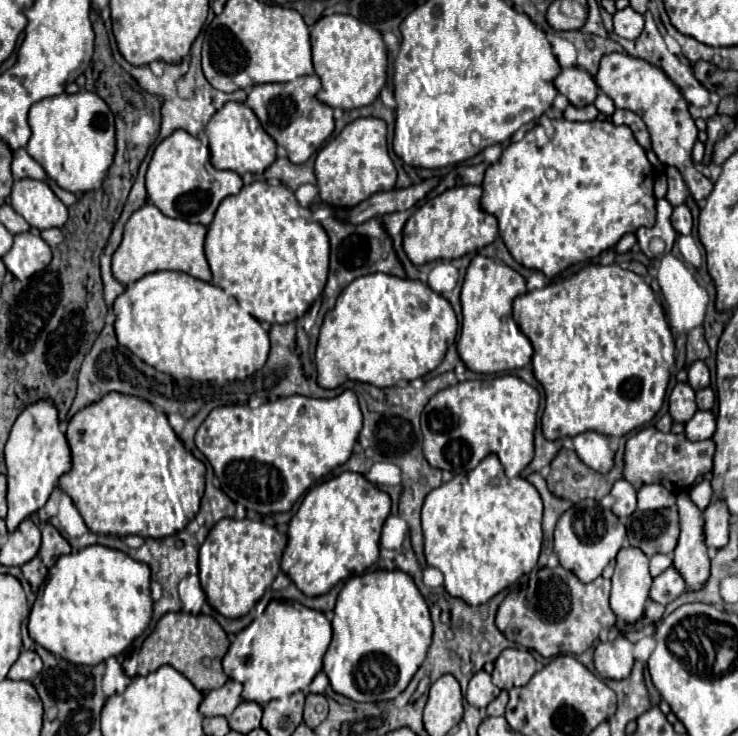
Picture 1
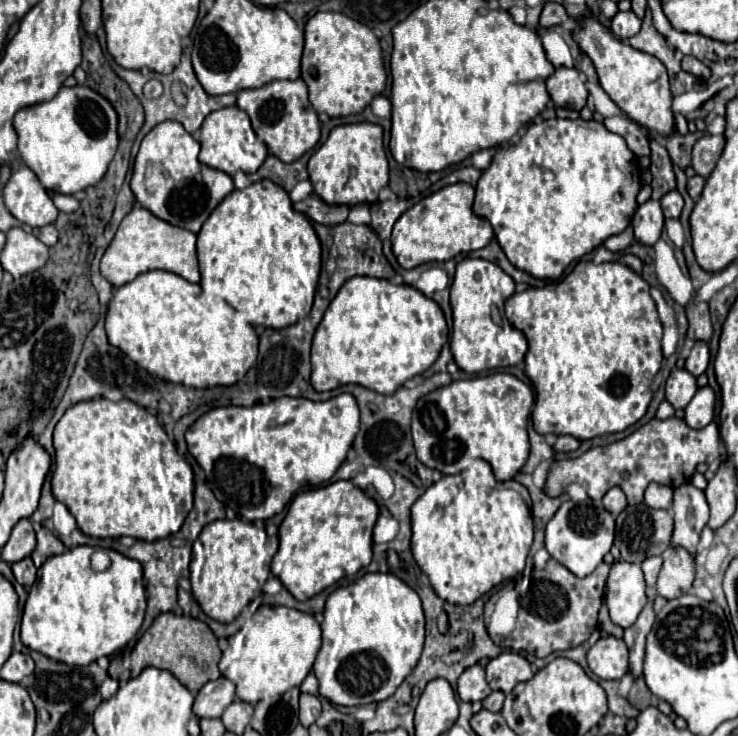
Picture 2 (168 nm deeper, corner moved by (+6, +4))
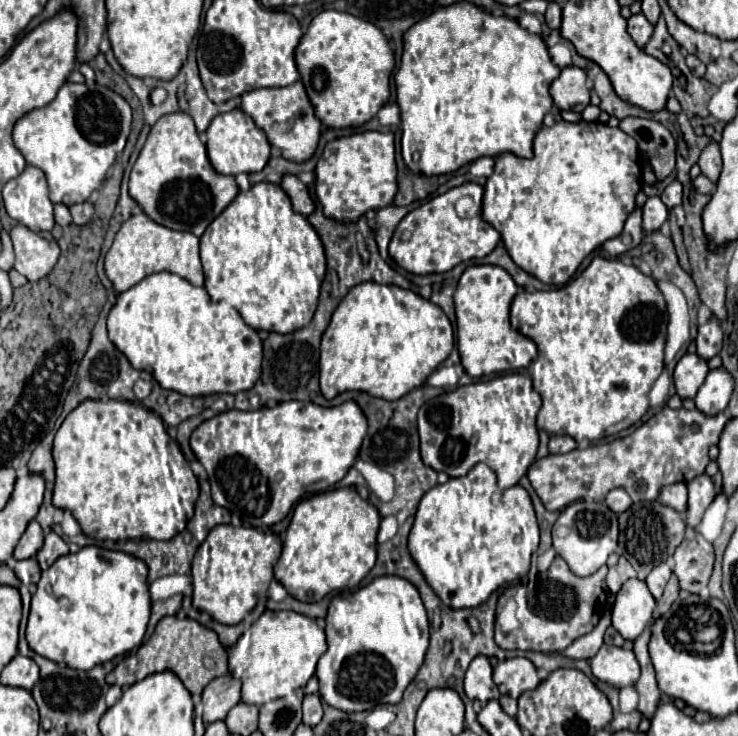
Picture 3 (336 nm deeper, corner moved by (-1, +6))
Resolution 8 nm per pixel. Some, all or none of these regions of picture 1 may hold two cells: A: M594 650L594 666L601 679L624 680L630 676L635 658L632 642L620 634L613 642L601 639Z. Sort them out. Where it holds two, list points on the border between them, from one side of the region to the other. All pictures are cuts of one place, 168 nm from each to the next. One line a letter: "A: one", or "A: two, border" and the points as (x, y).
A: one

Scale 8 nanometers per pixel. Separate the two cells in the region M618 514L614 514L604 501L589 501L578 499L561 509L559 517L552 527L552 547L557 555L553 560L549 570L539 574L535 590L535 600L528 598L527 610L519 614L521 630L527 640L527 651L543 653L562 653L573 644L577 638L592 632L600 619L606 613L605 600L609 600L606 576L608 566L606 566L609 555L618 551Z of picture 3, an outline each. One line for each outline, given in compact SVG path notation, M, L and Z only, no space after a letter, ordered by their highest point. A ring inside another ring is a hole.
M578 499L561 509L552 527L552 547L576 576L590 576L606 565L609 555L618 551L618 514L604 501Z
M556 555L549 570L539 574L535 590L535 600L528 598L527 610L519 614L521 630L527 640L527 651L562 653L577 638L592 632L606 613L605 600L609 600L606 576L608 566L604 565L590 576L576 576L567 567L561 556Z

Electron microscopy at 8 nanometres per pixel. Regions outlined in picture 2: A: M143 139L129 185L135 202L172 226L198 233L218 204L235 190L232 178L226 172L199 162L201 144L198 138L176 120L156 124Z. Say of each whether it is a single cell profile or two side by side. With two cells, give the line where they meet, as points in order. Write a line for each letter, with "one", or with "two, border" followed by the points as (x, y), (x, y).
A: one

